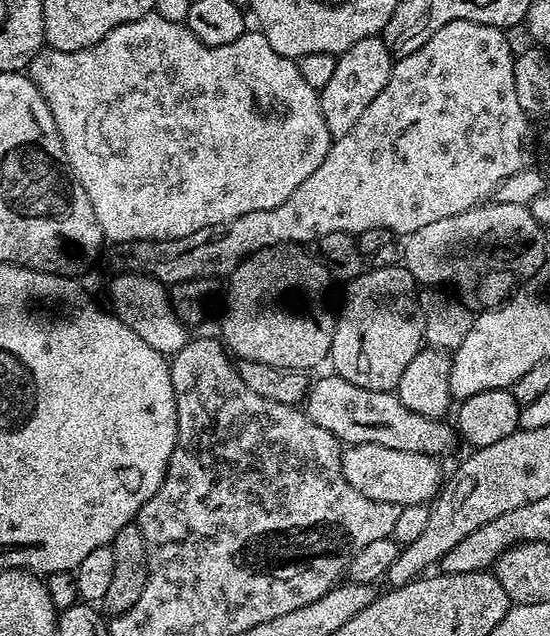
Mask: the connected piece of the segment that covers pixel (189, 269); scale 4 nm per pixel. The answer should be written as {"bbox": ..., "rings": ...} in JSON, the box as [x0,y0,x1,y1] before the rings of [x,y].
{"bbox":[121,21,529,287],"rings":[[[452,21],[447,23],[447,27],[439,27],[419,51],[411,51],[411,55],[394,60],[393,70],[387,79],[387,87],[375,95],[371,107],[363,111],[359,118],[359,123],[347,131],[347,135],[336,138],[330,144],[327,155],[295,191],[279,207],[271,207],[263,211],[247,211],[247,215],[239,215],[235,219],[227,219],[223,223],[215,223],[211,227],[203,227],[203,231],[191,231],[191,235],[183,235],[179,239],[167,239],[166,241],[130,241],[122,244],[121,261],[125,264],[124,268],[130,273],[144,273],[154,277],[166,287],[176,287],[183,281],[203,279],[204,277],[218,277],[225,279],[232,274],[234,269],[241,266],[246,259],[253,253],[258,253],[260,249],[269,249],[273,245],[287,245],[290,243],[305,243],[301,241],[316,242],[317,238],[323,235],[331,235],[331,231],[343,231],[354,235],[367,231],[368,229],[387,229],[390,234],[408,235],[419,231],[419,227],[427,227],[427,223],[439,223],[439,219],[454,217],[460,213],[465,213],[486,200],[485,197],[494,192],[500,181],[507,179],[507,175],[515,175],[519,170],[526,168],[525,161],[525,136],[529,133],[529,121],[527,111],[519,105],[519,98],[515,89],[515,71],[513,64],[515,60],[515,50],[509,46],[506,30],[496,29],[494,25],[480,25],[474,21]]]}

